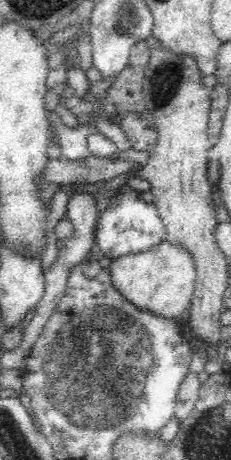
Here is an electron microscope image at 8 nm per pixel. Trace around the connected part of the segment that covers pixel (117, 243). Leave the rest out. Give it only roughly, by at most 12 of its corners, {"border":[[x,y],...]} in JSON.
{"border":[[128,184],[96,223],[96,253],[150,251],[165,236],[155,205]]}

